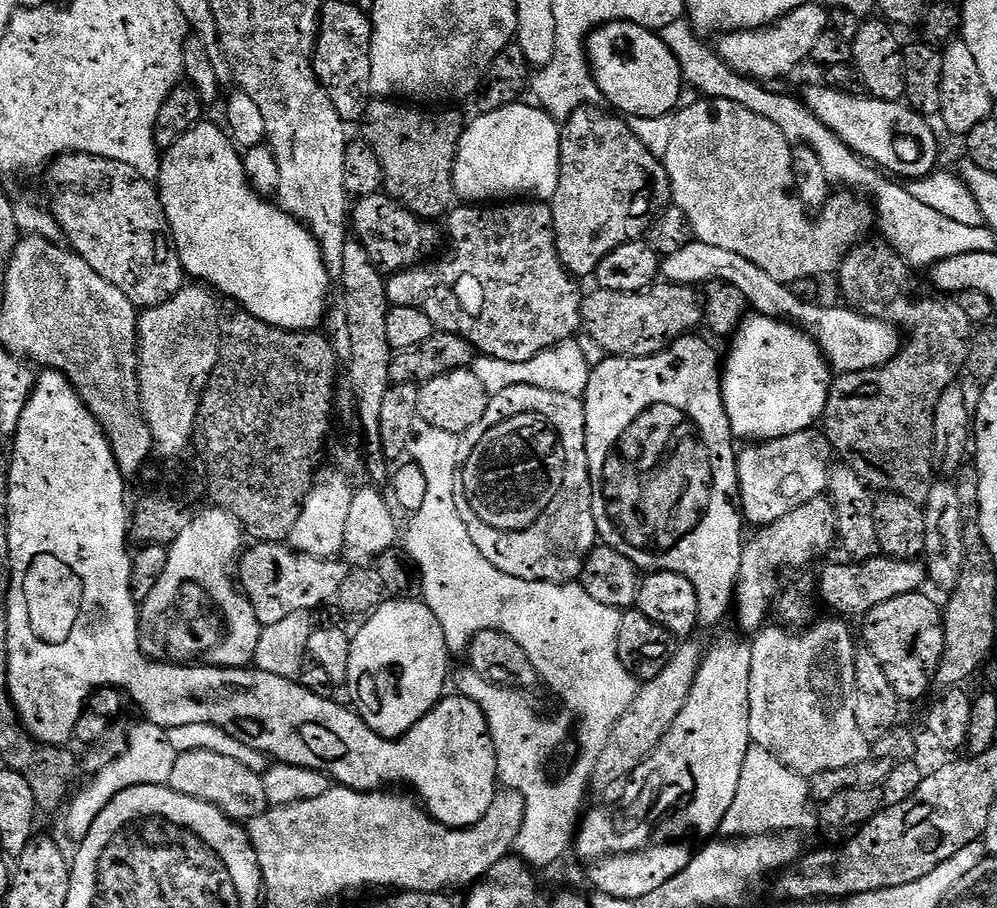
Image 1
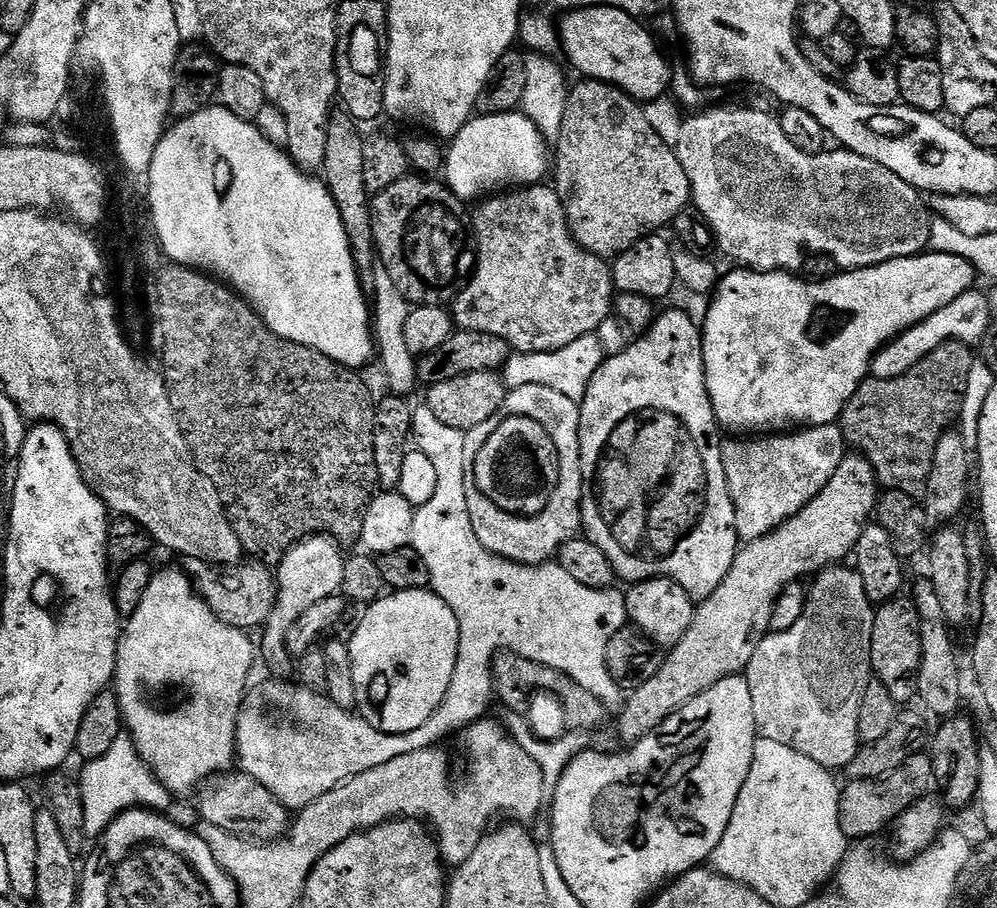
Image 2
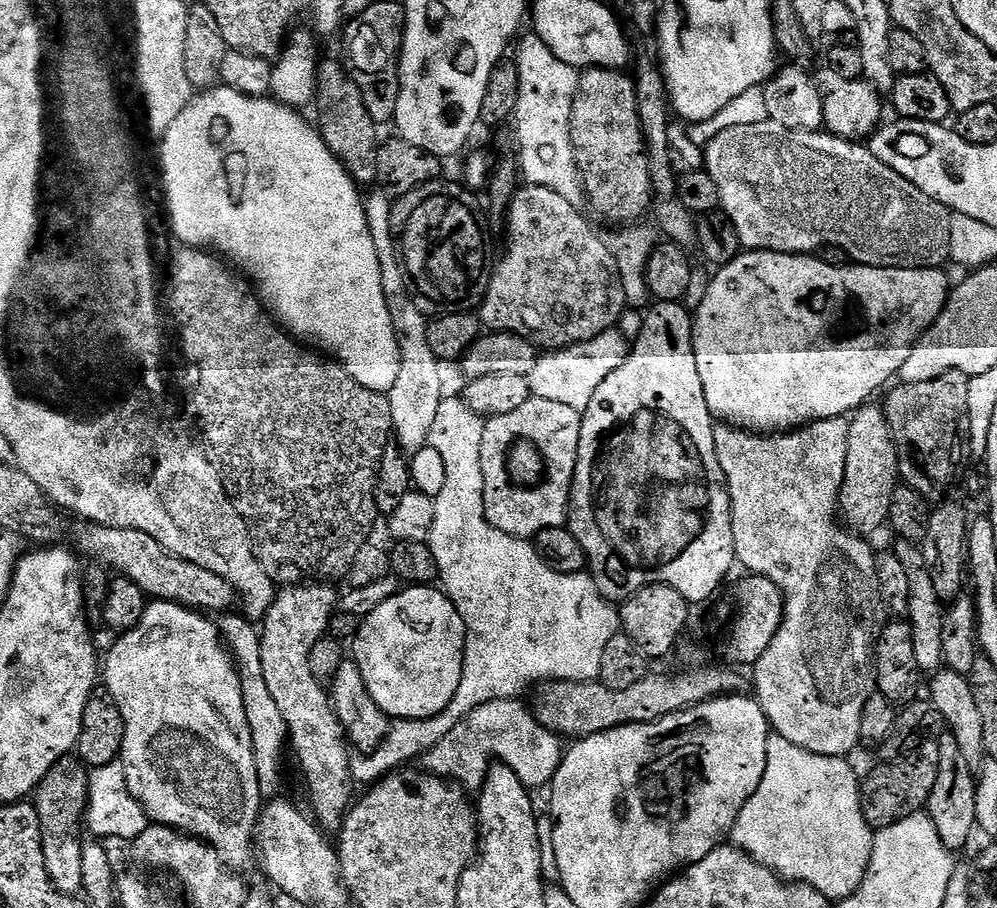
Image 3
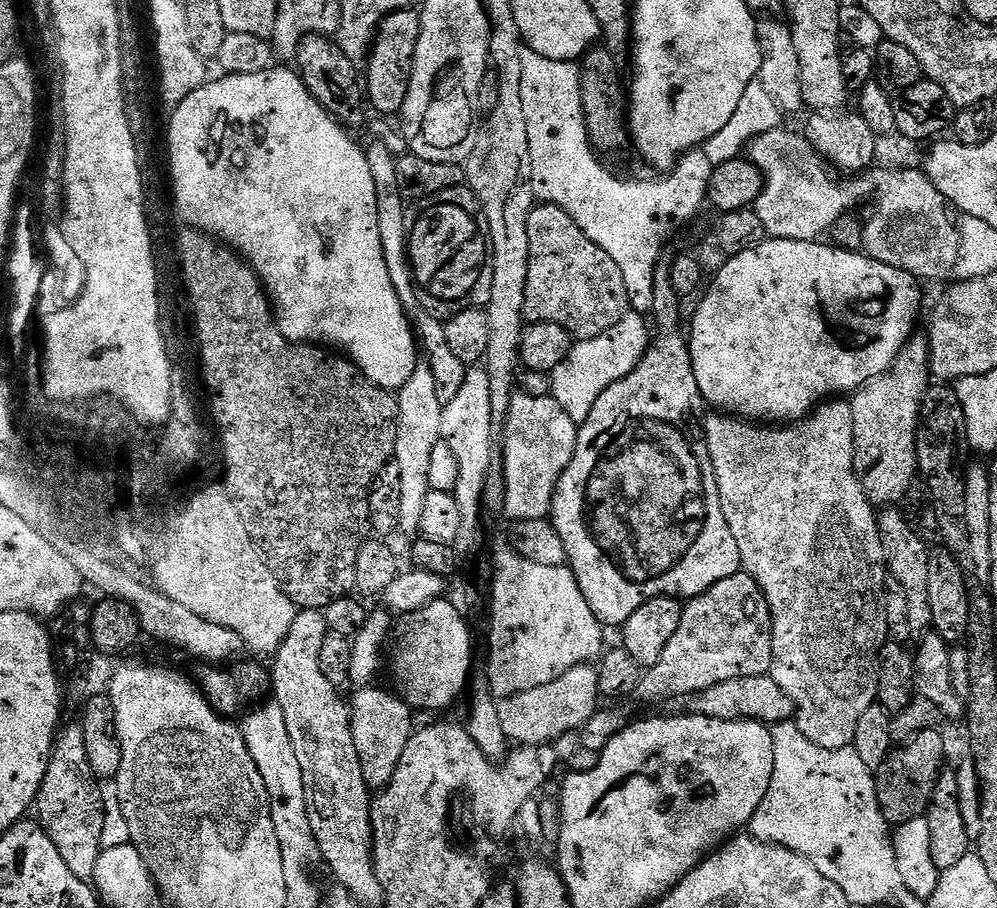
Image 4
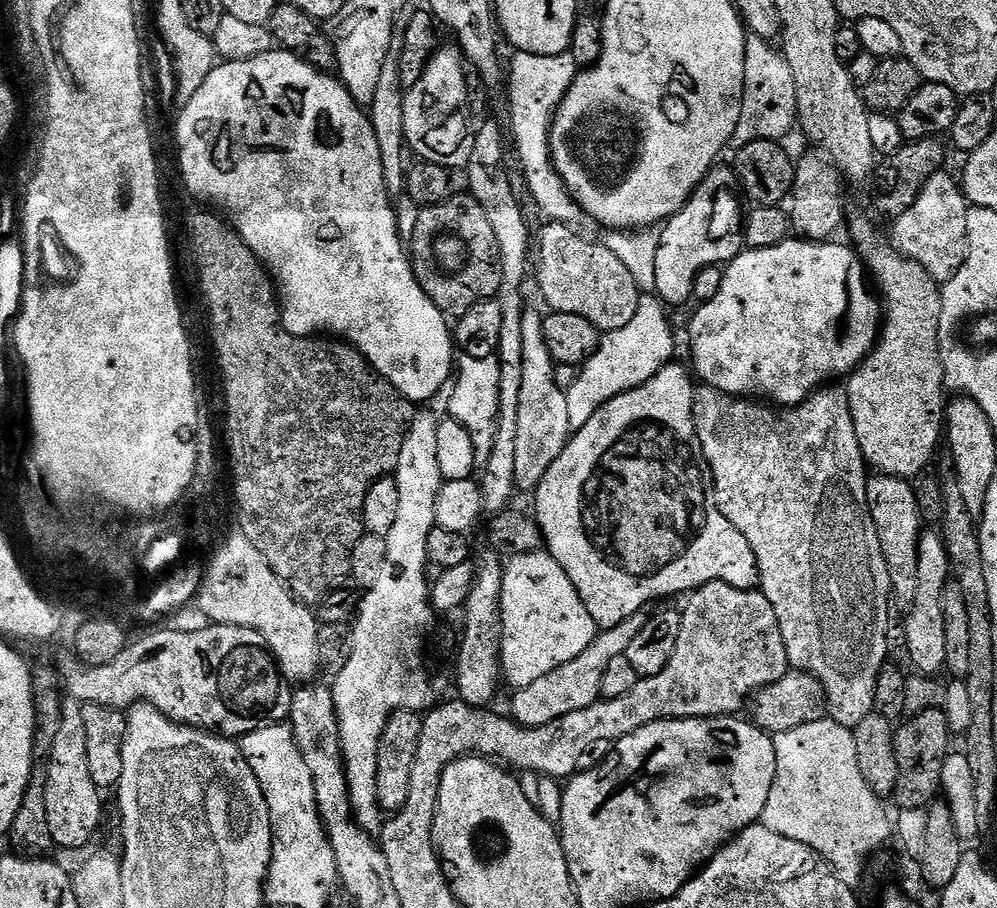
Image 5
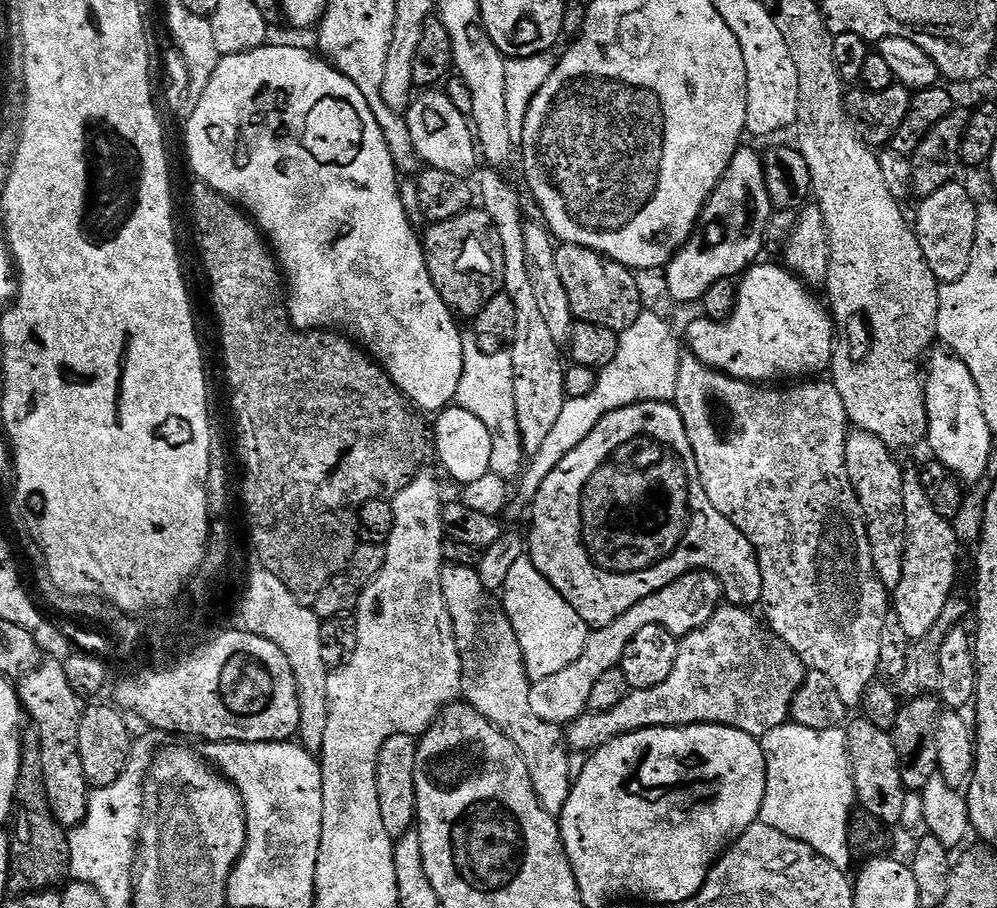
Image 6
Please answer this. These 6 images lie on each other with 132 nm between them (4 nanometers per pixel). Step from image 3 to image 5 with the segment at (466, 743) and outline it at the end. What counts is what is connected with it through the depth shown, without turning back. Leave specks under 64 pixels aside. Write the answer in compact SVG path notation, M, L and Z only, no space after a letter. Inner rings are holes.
M639 612L618 626L603 629L596 635L594 642L590 642L590 646L586 646L586 650L574 658L574 662L566 662L566 666L550 670L550 674L538 678L538 682L530 682L530 686L515 689L511 719L525 728L537 728L546 726L546 722L554 722L554 718L562 718L562 714L574 714L574 710L586 710L586 706L596 703L601 699L602 674L606 674L606 665L627 653L630 642L634 642L634 634L638 634L647 621L648 616Z

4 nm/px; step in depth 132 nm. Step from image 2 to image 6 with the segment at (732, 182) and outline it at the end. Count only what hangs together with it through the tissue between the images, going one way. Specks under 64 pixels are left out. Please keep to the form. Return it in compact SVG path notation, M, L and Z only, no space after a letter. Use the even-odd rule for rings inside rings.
M956 180L940 187L934 194L923 197L917 206L914 231L927 265L939 283L952 284L966 272L972 255L977 214L977 205L974 206L965 188Z

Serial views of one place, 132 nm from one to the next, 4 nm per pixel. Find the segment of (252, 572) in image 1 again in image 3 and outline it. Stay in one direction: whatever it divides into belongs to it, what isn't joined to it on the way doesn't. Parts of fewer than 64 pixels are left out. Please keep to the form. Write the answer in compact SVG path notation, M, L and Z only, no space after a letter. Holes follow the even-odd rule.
M77 519L75 523L72 540L77 544L75 547L79 555L89 556L89 561L103 564L125 580L133 580L144 591L144 595L153 601L169 600L172 604L180 604L201 614L224 614L231 609L228 607L232 603L237 603L238 597L230 582L218 578L218 574L210 574L210 570L202 570L202 566L194 566L194 562L186 562L167 552L142 530L111 528L105 524L90 524L82 519Z

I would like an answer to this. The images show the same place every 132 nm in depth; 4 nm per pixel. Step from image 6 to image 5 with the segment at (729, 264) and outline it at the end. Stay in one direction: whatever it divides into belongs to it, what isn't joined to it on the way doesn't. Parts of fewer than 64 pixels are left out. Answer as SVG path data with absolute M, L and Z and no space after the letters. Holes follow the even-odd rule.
M728 165L713 167L691 198L659 229L658 254L654 254L655 295L665 305L684 304L693 299L692 287L703 268L727 265L745 251L745 209L740 209L736 173Z

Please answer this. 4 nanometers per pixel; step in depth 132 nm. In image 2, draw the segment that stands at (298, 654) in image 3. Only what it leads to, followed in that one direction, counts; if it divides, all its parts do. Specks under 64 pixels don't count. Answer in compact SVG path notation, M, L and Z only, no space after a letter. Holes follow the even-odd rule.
M328 535L308 536L298 541L281 558L278 565L276 578L276 605L270 614L270 618L264 623L262 635L258 640L258 652L264 655L264 660L273 668L273 673L284 674L288 667L293 667L293 657L287 650L287 634L294 622L305 614L312 606L321 602L324 598L330 598L340 592L342 586L342 574L344 573L345 553L342 545L334 537Z

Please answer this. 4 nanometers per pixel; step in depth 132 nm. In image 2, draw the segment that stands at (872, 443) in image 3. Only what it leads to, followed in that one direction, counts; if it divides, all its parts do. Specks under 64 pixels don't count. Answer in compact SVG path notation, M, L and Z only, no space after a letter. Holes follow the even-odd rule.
M848 454L834 470L834 478L806 507L770 534L747 541L737 551L726 578L718 582L718 590L696 604L696 613L690 618L686 634L682 634L682 642L667 649L658 674L627 697L628 705L626 700L620 716L620 736L625 745L636 744L646 734L655 732L666 718L710 690L710 686L722 682L722 678L741 675L750 658L754 658L754 650L769 635L772 611L786 586L847 561L854 546L858 546L858 538L862 538L862 530L873 519L877 503L875 470L863 454Z

